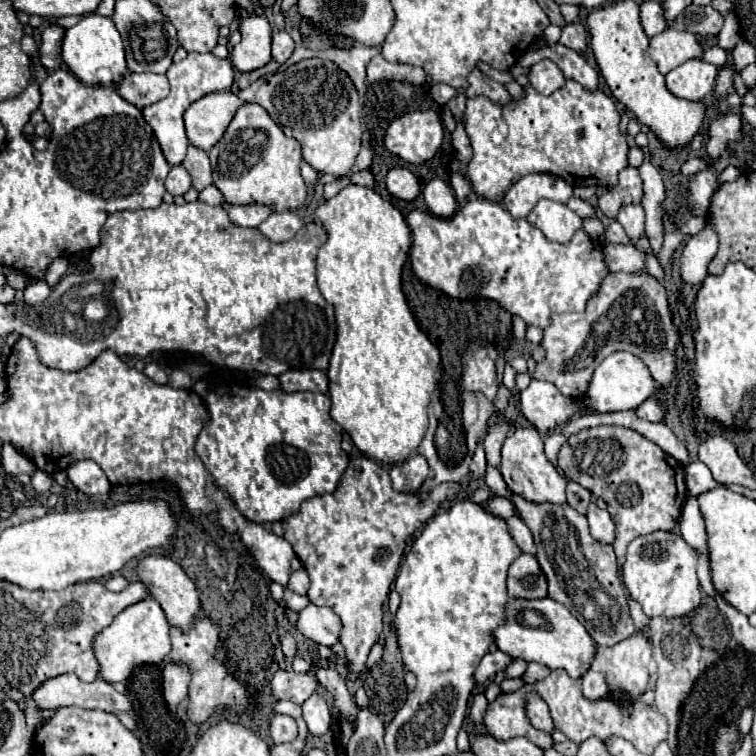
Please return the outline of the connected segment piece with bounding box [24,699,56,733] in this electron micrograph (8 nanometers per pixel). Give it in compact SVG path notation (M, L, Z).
M28 699L28 701L26 701L26 707L24 707L24 715L26 715L26 725L28 725L28 729L30 729L32 733L36 733L46 721L50 721L50 719L56 715L56 711L54 711L54 709L42 709L42 707L36 705L34 699Z

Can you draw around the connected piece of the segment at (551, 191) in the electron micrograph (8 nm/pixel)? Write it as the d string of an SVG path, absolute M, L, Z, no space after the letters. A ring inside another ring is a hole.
M526 175L510 187L502 203L510 215L514 215L514 219L520 219L526 217L544 197L566 203L572 197L572 185L554 175Z

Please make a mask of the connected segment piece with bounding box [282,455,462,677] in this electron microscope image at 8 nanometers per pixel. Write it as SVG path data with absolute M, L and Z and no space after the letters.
M358 455L350 457L348 469L340 477L334 493L316 495L306 499L300 509L282 521L284 539L292 545L296 557L302 561L304 569L310 577L308 597L314 605L330 607L342 619L342 635L340 643L346 647L346 657L350 661L350 673L356 677L364 671L364 663L370 647L378 641L382 631L382 603L388 597L390 585L396 579L404 549L408 539L422 529L422 525L432 519L442 501L456 501L462 487L454 482L442 483L434 487L426 501L422 501L416 493L398 493L390 485L388 469L378 461Z

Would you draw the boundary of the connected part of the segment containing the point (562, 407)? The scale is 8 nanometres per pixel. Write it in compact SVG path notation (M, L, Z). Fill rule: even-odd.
M532 379L520 393L524 417L540 431L556 429L576 413L576 401L564 397L552 383Z

